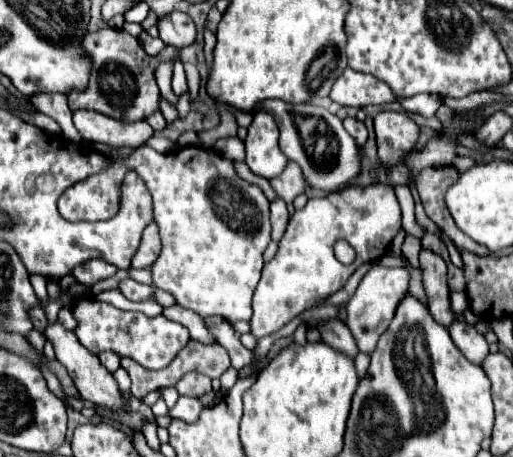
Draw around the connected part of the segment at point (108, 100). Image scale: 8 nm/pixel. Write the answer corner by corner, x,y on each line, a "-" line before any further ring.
105,28
87,34
83,46
93,58
93,70
87,90
85,92
73,90
67,96
69,108
73,112
83,108
83,110
101,112
121,122
137,122
159,110
159,88
155,82
155,66
163,60
177,58
177,48
165,46
165,50
159,56
149,56
137,38
115,28

